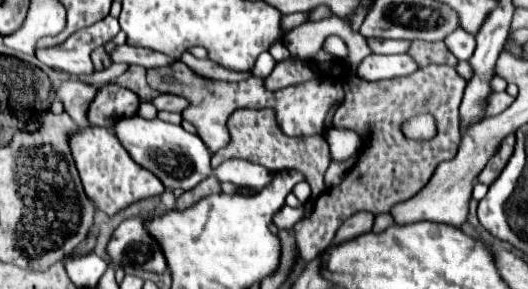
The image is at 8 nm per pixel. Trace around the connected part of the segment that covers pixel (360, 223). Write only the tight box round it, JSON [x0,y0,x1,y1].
[331,211,375,247]

